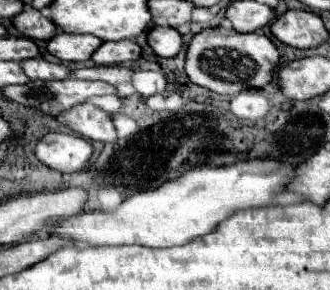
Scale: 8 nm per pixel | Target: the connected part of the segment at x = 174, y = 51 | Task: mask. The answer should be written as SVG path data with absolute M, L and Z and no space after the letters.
M152 27L146 35L148 45L160 57L176 57L182 49L182 37L172 27Z

